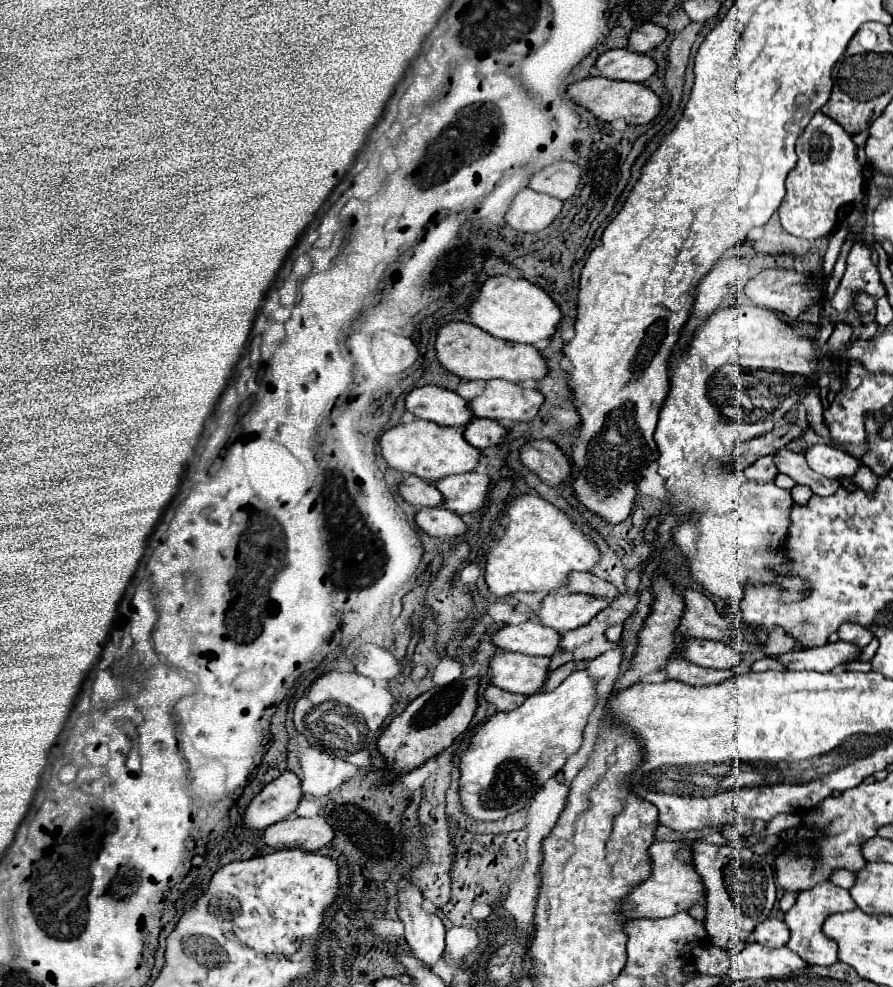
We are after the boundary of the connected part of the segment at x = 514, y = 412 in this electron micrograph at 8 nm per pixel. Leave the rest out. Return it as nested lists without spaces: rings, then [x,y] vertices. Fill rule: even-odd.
[[[494,379],[486,383],[486,391],[470,401],[476,417],[530,421],[538,415],[544,395],[538,389],[524,389],[510,381]]]

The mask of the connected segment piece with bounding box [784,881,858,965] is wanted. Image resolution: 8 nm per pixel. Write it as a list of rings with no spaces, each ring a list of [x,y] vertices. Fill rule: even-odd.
[[[830,881],[826,883],[818,883],[816,887],[804,891],[798,895],[794,907],[790,911],[786,911],[786,925],[790,927],[790,941],[788,941],[788,949],[792,949],[794,953],[798,953],[802,959],[806,959],[808,965],[832,965],[838,957],[836,957],[836,943],[830,941],[824,933],[822,933],[822,923],[826,921],[826,917],[838,913],[838,911],[850,911],[856,909],[858,905],[854,903],[848,889],[836,887]]]

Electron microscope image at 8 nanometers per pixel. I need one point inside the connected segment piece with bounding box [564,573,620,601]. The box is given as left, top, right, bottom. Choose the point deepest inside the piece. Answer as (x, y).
(587, 583)

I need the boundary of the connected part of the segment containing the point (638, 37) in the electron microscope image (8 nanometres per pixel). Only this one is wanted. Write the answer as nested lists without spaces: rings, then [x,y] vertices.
[[[644,23],[642,27],[634,29],[628,37],[630,41],[630,49],[638,51],[638,53],[650,53],[654,51],[664,39],[668,37],[668,31],[656,23]]]

